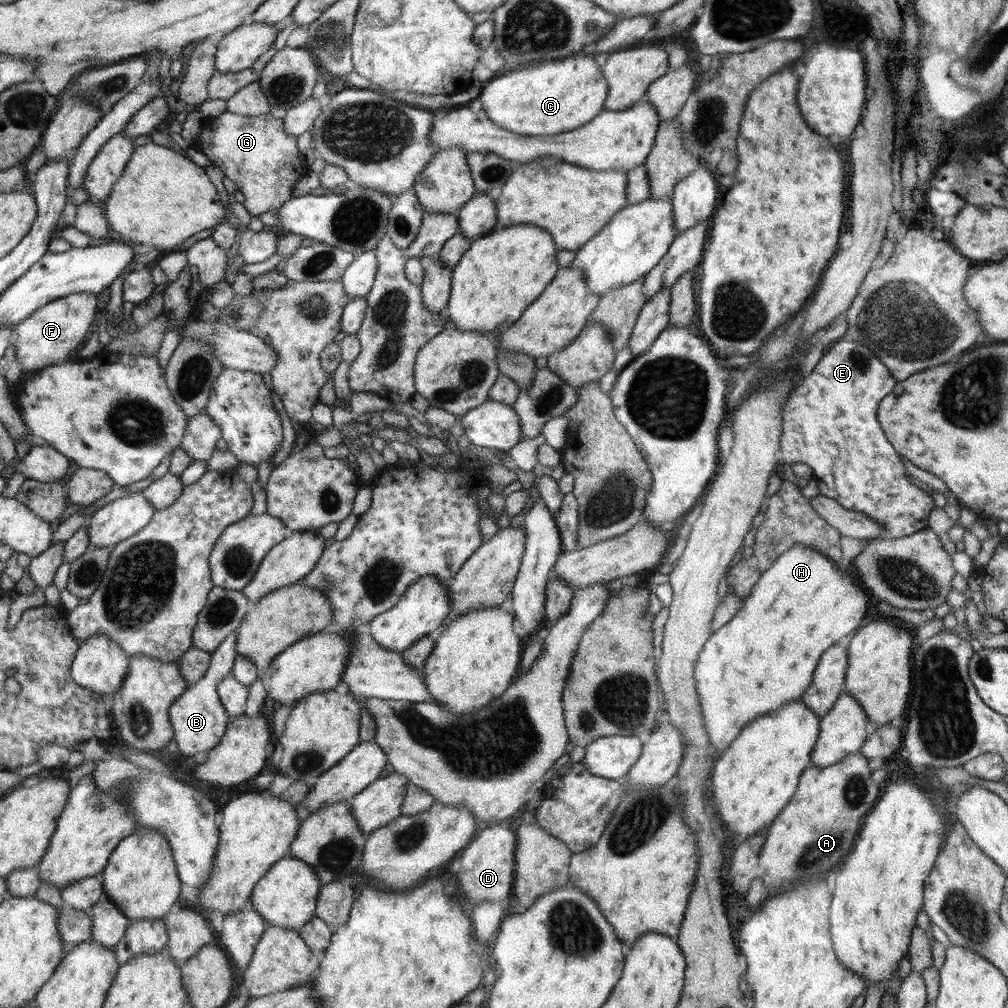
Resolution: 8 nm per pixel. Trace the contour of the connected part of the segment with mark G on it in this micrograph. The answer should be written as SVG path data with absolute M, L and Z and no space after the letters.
M224 111L219 117L203 121L195 146L218 166L245 196L242 203L252 216L277 211L293 197L292 190L300 178L310 172L297 147L297 137L286 135L284 120L267 116L242 116Z

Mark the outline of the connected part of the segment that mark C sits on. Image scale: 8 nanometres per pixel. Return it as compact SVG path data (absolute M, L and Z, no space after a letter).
M579 52L576 55L564 57L562 60L550 60L550 62L536 63L536 66L528 65L514 70L506 76L494 76L483 85L479 99L483 111L500 128L504 128L515 134L528 137L541 137L570 132L579 126L590 122L600 111L607 97L608 83L604 78L601 68L594 61L594 54L586 55Z

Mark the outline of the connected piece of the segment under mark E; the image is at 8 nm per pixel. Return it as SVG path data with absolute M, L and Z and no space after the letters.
M837 340L827 347L822 359L818 362L814 370L812 370L812 374L806 378L802 378L802 385L798 386L794 392L790 393L790 398L788 398L788 402L786 402L786 406L784 406L781 412L782 426L779 440L781 448L779 458L781 463L788 463L790 465L794 463L803 463L808 465L814 472L813 478L817 482L819 494L823 494L828 498L833 498L848 510L866 513L872 520L879 522L883 528L885 528L883 532L885 537L892 539L910 536L919 530L927 528L930 511L935 507L934 499L932 499L930 494L926 493L926 491L920 489L920 487L914 485L906 478L908 473L903 464L901 455L898 454L895 447L886 440L886 436L884 436L884 432L882 432L882 428L880 428L880 422L876 420L878 402L880 402L888 392L893 393L896 384L898 384L897 382L898 380L888 371L888 367L882 366L882 362L876 360L876 356L874 356L866 346L862 346L858 342Z

